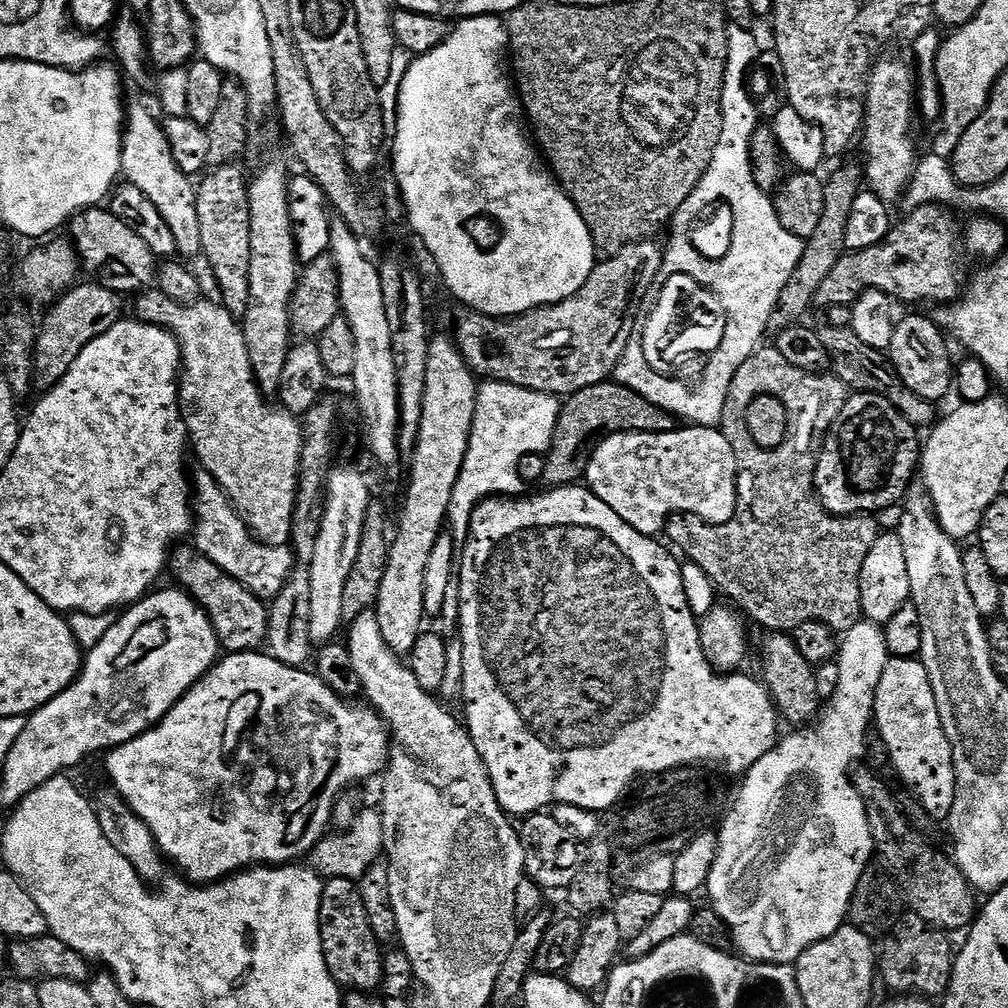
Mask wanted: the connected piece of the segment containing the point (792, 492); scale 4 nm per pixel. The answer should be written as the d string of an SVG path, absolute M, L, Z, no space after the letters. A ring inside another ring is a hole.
M762 346L758 348L744 365L740 366L738 373L735 374L728 389L728 395L726 396L726 402L724 403L724 409L722 410L721 420L718 425L723 436L726 438L727 442L730 443L730 448L734 451L734 458L736 464L736 512L734 518L730 522L722 524L706 524L702 518L698 518L696 514L686 514L685 512L680 512L678 515L672 515L671 518L665 524L665 537L668 536L669 540L685 555L683 556L687 561L692 562L709 576L712 583L714 583L715 589L718 589L722 594L723 592L729 597L726 597L729 601L732 601L750 620L751 618L760 626L764 626L766 631L775 632L778 634L786 634L796 629L798 626L805 622L810 621L822 621L828 624L833 632L837 634L843 634L848 632L853 628L855 623L857 623L862 616L861 608L861 594L860 594L860 584L859 578L862 572L862 567L864 567L864 561L866 561L866 556L872 550L874 542L876 542L879 534L881 533L882 527L879 526L873 515L867 513L860 513L856 516L834 516L827 512L824 505L821 503L815 489L815 479L816 479L816 457L817 453L811 454L811 456L802 456L809 452L808 450L808 434L812 434L814 418L816 418L816 408L818 406L832 406L832 416L841 417L841 414L845 408L845 402L848 400L850 395L849 389L838 379L834 374L827 374L828 376L822 376L821 373L811 373L804 372L801 369L795 368L794 365L789 364L786 358L780 354L779 350L775 346ZM798 388L804 388L804 412L800 412L798 419L798 430L795 431L796 436L792 442L788 442L786 448L776 447L775 449L766 450L759 447L754 440L752 440L751 434L748 432L747 428L747 412L752 406L752 402L756 398L764 395L771 394L773 396L781 398L786 398L786 402L796 402L796 390Z

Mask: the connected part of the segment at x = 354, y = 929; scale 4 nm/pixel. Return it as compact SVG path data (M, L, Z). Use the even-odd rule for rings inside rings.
M331 878L325 883L320 907L320 933L326 966L341 989L372 994L381 987L384 982L385 953L374 930L370 928L370 919L357 888L357 881Z

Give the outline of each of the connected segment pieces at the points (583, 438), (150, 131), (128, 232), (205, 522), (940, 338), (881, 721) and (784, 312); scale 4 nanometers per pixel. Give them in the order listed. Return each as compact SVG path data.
M615 382L586 386L574 395L567 397L560 405L557 426L554 427L553 442L544 456L543 483L549 489L553 489L566 488L583 481L588 471L588 463L592 457L593 447L606 436L613 436L619 432L668 433L675 431L677 426L674 416L667 414L658 406L646 402L646 398L642 398L642 394L638 394L626 386Z
M138 102L127 107L122 150L120 151L121 175L134 184L150 199L166 226L172 232L177 253L186 260L201 255L201 234L197 210L196 188L193 181L178 170L170 154L163 125Z
M97 206L77 213L69 223L69 230L72 234L71 243L86 272L98 272L110 264L114 265L109 268L110 276L104 284L110 291L126 296L128 292L138 294L153 287L158 271L156 257L141 236L134 233L120 218L116 218L109 209Z
M199 469L197 473L197 478L194 478L195 498L192 504L193 547L257 597L271 600L281 592L282 586L295 569L296 559L293 551L287 545L270 547L257 540L229 502L217 480L204 469Z
M928 316L897 319L894 338L890 338L886 351L892 362L892 371L906 387L914 390L918 398L941 402L947 398L948 392L950 396L954 388L954 359L948 349L949 337L945 329L933 317L932 320Z
M889 659L886 670L882 670L882 682L878 682L876 691L875 731L886 742L888 759L891 767L896 768L898 775L904 779L903 787L911 791L920 805L932 815L937 822L947 821L950 810L954 806L956 793L956 775L952 761L952 747L946 738L946 730L942 726L942 718L938 714L938 702L934 698L934 690L930 686L930 678L926 674L926 666L919 659Z
M859 163L852 164L849 168L840 168L832 177L827 177L824 185L826 194L826 206L822 206L822 218L818 221L818 230L810 234L810 238L804 246L804 253L801 261L798 262L794 274L790 275L790 280L783 287L781 296L770 314L767 331L772 334L780 333L788 327L799 325L804 315L816 304L816 295L821 288L822 282L826 282L830 270L838 266L838 262L848 251L846 246L846 226L850 219L850 210L854 206L854 198L862 190L862 168Z

